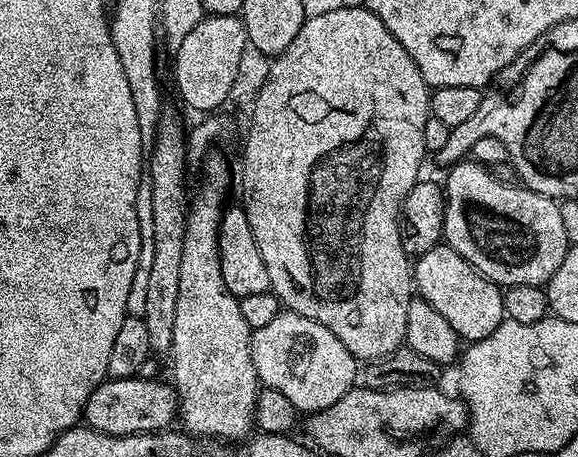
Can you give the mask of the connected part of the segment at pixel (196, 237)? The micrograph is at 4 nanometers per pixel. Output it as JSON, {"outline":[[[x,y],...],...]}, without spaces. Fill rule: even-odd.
{"outline":[[[213,152],[204,157],[204,174],[200,186],[195,186],[186,219],[186,237],[182,239],[182,267],[178,282],[178,316],[174,318],[172,340],[172,377],[178,398],[178,417],[189,434],[205,439],[244,439],[253,432],[256,419],[256,397],[261,391],[260,376],[254,371],[252,358],[252,331],[242,315],[240,298],[228,290],[222,279],[222,259],[218,251],[220,219],[224,215],[228,184],[233,184],[234,173],[228,170],[228,161]]]}

